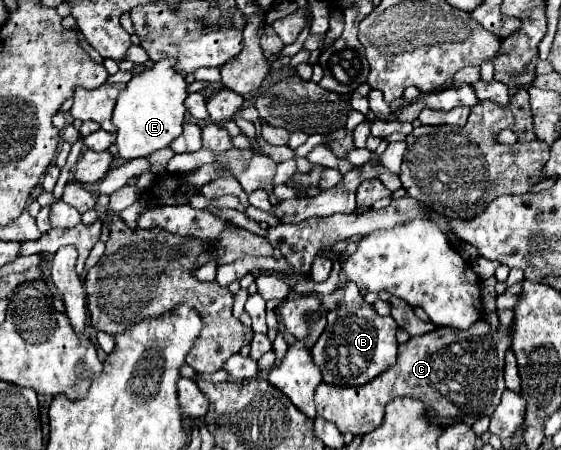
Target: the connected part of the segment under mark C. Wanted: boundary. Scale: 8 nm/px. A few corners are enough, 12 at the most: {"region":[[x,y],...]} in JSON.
{"region":[[434,328],[360,388],[320,384],[342,434],[396,396],[440,426],[492,416],[512,328]]}

